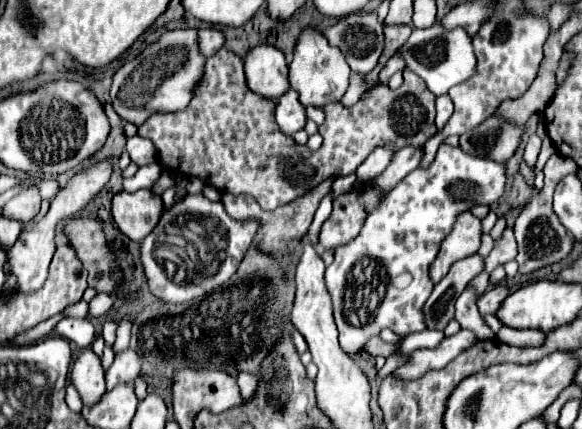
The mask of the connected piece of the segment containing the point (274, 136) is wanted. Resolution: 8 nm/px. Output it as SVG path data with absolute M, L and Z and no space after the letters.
M223 48L219 54L207 58L205 62L205 76L199 80L199 86L195 86L195 98L187 106L187 110L171 112L171 114L153 114L143 122L143 126L137 128L137 136L149 138L157 148L159 164L171 172L181 174L183 178L199 178L205 184L213 186L221 194L249 194L253 196L263 210L275 210L283 204L293 202L295 198L311 192L315 186L319 186L323 180L333 176L347 176L355 172L357 167L375 148L387 146L391 150L399 150L405 146L421 148L431 136L437 134L435 126L435 94L427 90L427 84L413 72L403 72L403 86L397 90L371 90L367 92L355 106L343 106L343 104L327 104L325 110L325 122L319 128L319 134L323 136L323 146L317 152L309 152L307 164L297 164L297 142L283 134L275 122L276 104L273 100L267 100L251 90L247 90L245 72L243 72L243 60Z

